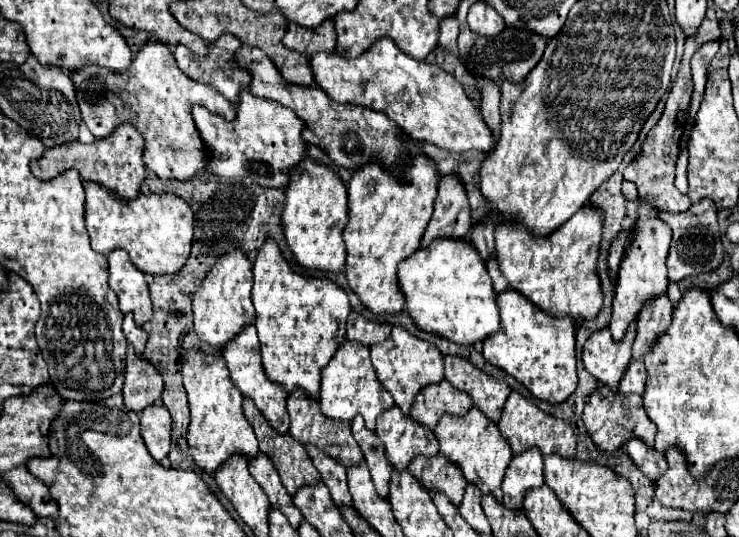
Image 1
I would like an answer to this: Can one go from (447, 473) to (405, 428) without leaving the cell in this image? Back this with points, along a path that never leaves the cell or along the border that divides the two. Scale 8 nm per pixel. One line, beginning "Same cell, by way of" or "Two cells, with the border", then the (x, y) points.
Two cells, with the border (407, 469), (407, 467), (411, 464), (411, 461), (415, 459), (416, 456), (422, 455), (425, 457), (430, 457), (435, 456), (437, 453), (439, 453)

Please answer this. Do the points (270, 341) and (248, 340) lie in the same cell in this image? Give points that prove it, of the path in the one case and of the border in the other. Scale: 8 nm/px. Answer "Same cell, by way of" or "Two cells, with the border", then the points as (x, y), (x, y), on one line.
Two cells, with the border (255, 323), (261, 346), (264, 370), (272, 382), (282, 384), (289, 393)

